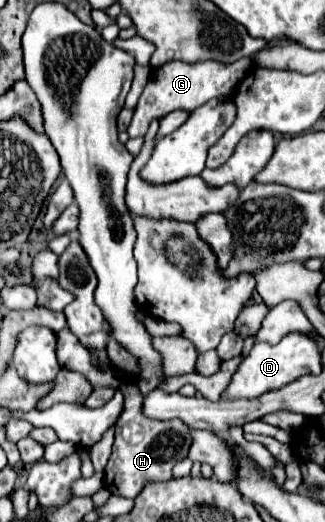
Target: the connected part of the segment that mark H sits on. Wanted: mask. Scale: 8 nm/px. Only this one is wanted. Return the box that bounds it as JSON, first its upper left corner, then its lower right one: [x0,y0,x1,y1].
[105,382,191,498]

